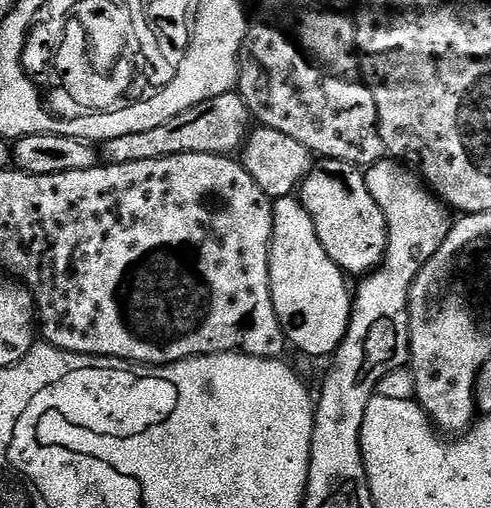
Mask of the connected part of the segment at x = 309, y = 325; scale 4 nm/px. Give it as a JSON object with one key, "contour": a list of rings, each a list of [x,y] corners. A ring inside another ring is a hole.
{"contour":[[[298,197],[276,198],[273,202],[273,236],[271,237],[271,295],[277,320],[283,329],[283,337],[291,342],[303,354],[311,358],[323,358],[334,355],[343,337],[347,335],[347,325],[351,322],[352,291],[347,291],[348,279],[339,265],[330,258],[313,228],[309,212],[305,212]]]}

